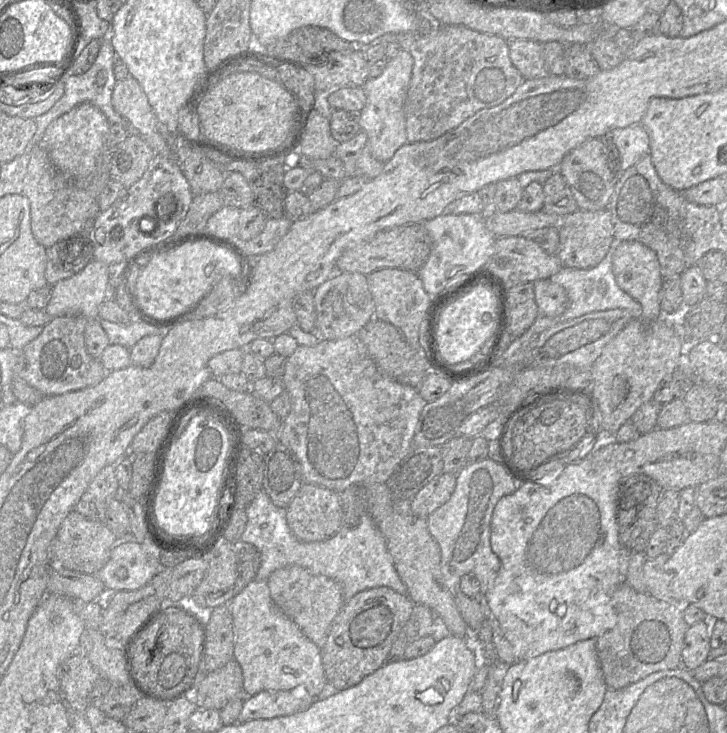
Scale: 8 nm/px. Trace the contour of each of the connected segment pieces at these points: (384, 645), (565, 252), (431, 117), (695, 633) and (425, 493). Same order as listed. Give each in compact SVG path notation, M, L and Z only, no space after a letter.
M387 587L364 590L345 601L332 621L327 640L320 649L329 686L343 691L382 667L388 661L392 644L403 630L413 607L414 603L408 596Z
M607 208L599 211L578 209L560 219L557 257L562 266L575 269L590 269L603 260L615 242L611 216Z
M436 25L408 44L414 64L405 101L406 135L410 143L434 140L482 109L497 106L523 83L513 64L509 42L458 25Z
M710 619L699 621L688 628L682 649L682 667L691 671L708 660L710 651Z
M442 473L427 483L411 499L412 514L420 518L427 518L436 509L444 505L455 490L456 475Z

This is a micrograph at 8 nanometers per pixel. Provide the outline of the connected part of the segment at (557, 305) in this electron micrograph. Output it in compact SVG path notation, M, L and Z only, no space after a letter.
M550 278L537 280L533 283L539 314L551 318L560 317L568 304L565 289Z

